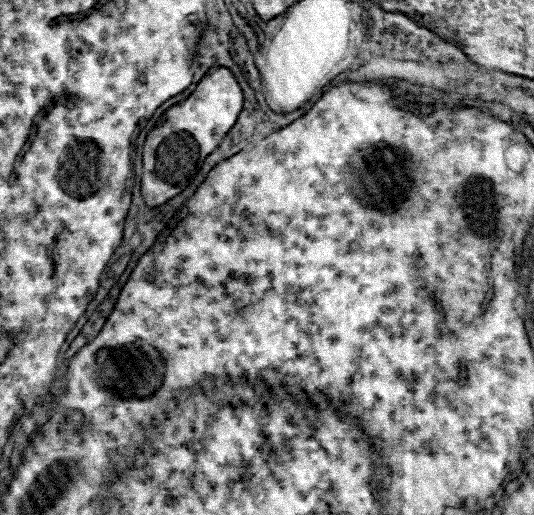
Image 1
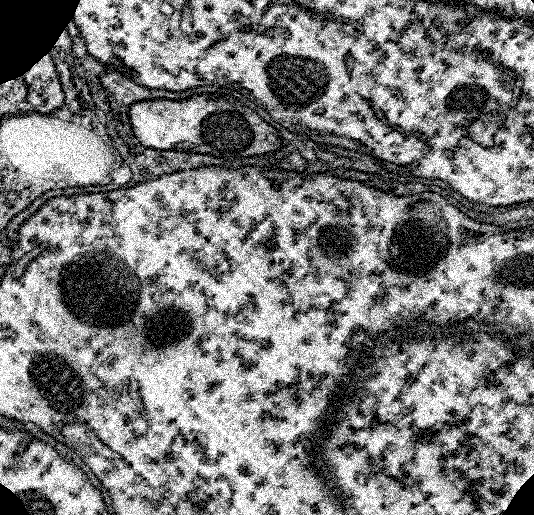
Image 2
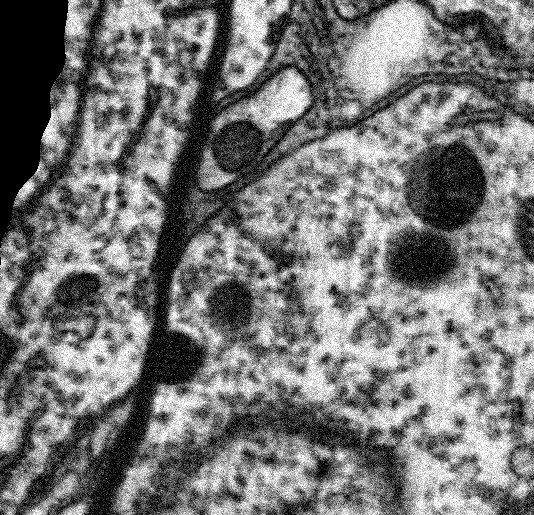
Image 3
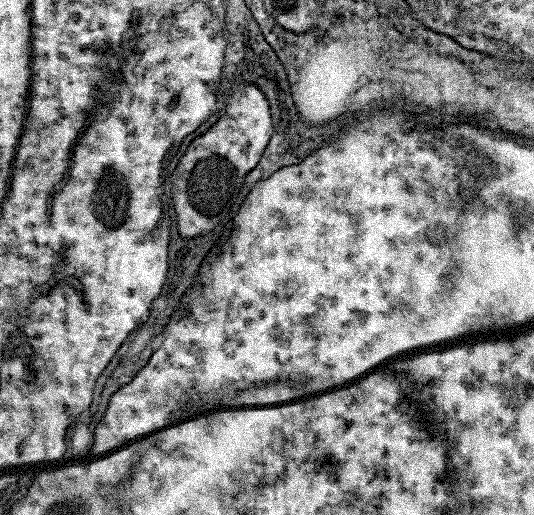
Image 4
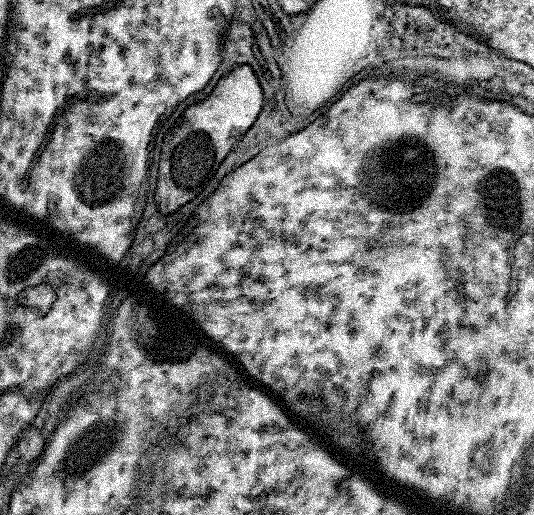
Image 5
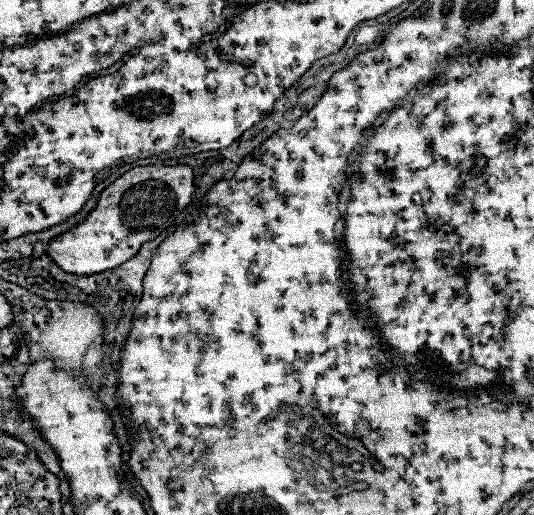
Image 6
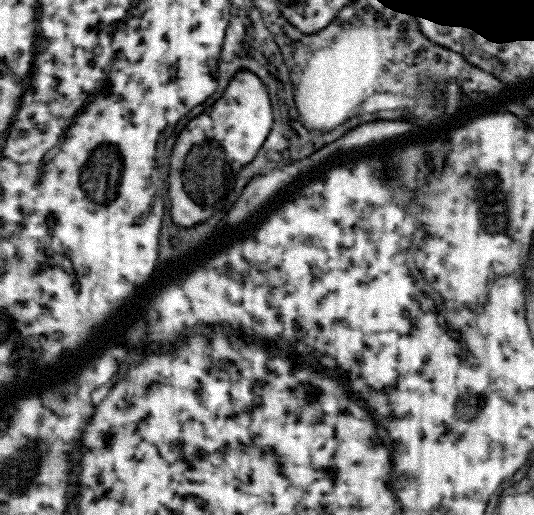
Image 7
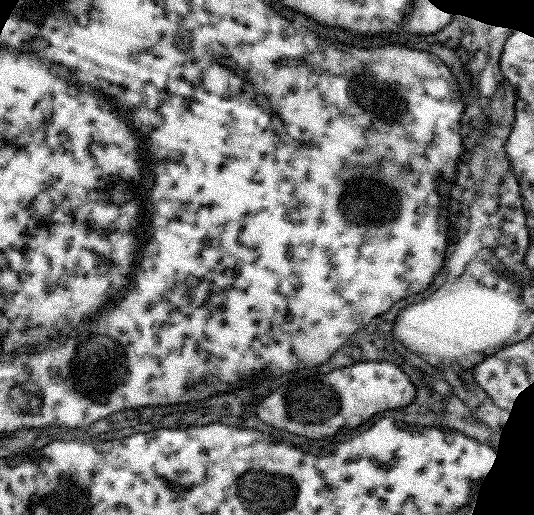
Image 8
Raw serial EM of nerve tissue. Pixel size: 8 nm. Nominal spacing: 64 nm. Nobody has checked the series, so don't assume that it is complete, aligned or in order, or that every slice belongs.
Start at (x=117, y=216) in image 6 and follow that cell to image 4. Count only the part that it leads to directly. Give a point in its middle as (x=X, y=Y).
(x=208, y=182)

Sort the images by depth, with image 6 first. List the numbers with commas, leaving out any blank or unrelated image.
6, 4, 7, 8, 1, 5, 2, 3

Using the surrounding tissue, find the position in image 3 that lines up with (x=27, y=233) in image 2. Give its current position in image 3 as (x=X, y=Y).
(x=464, y=97)

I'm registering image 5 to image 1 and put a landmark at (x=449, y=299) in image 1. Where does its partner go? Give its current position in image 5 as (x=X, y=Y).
(x=471, y=293)

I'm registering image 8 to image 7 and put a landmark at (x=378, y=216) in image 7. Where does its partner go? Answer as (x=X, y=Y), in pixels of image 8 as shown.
(x=315, y=192)

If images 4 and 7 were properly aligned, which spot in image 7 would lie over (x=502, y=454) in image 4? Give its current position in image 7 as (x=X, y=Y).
(x=450, y=463)

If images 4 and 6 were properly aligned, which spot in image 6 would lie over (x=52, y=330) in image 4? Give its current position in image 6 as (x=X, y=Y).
(x=265, y=26)

